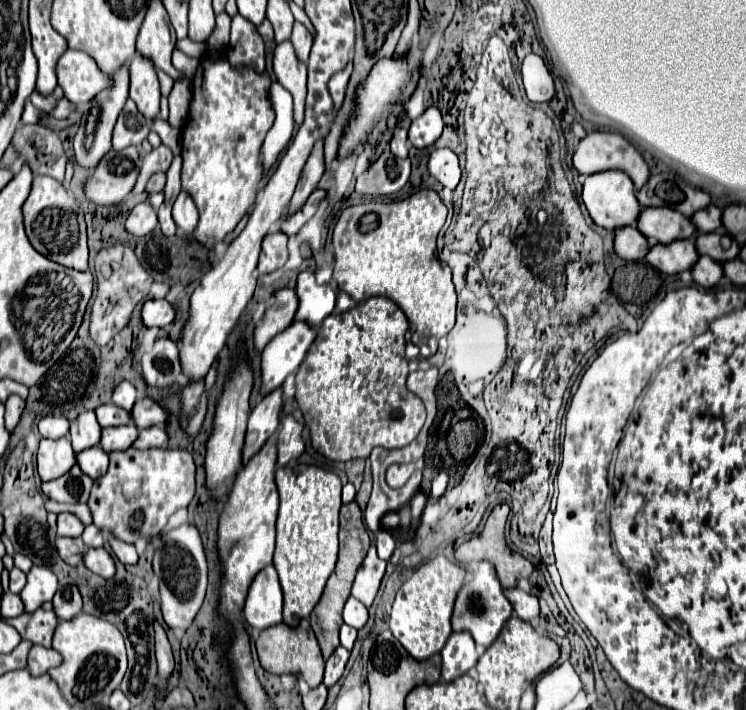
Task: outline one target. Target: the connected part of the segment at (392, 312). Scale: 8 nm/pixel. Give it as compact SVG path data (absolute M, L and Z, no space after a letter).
M373 296L359 302L355 308L343 314L329 314L319 328L315 344L311 344L303 364L299 366L295 388L297 404L303 412L305 424L311 430L313 448L329 460L347 462L353 458L369 458L375 446L387 450L403 448L415 440L425 424L423 402L407 390L405 378L407 358L405 358L405 332L409 322L403 310L389 298Z

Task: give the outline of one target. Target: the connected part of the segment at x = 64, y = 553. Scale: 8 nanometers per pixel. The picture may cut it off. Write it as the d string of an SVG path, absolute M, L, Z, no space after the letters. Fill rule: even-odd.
M57 538L55 540L55 548L59 552L59 558L65 560L67 564L71 564L71 566L81 564L83 548L85 548L81 538Z

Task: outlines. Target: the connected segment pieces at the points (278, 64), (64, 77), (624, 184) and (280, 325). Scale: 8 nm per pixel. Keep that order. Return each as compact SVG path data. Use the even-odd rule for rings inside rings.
M283 42L273 54L273 72L277 82L293 96L293 120L297 126L303 122L305 96L307 96L307 66L295 60L291 42Z
M65 50L57 60L55 72L57 86L63 88L63 96L73 104L85 104L95 92L99 92L99 88L111 84L111 78L95 68L95 60L79 50Z
M619 170L591 174L583 184L581 198L583 198L585 206L587 206L587 212L589 212L591 220L601 228L619 230L619 228L637 224L641 204L639 204L637 196L635 196L635 186L633 186L631 178L627 174L623 174L623 172L619 172Z
M291 288L275 292L273 298L275 298L275 302L267 308L261 326L257 326L255 334L253 334L257 350L263 350L273 336L283 332L283 328L287 328L287 324L291 324L291 320L295 318L295 312L299 308L297 292Z

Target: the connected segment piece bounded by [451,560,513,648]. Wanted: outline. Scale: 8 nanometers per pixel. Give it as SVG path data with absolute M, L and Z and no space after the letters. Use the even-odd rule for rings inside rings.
M483 560L483 562L477 564L477 570L473 572L471 580L467 580L461 586L459 594L457 594L455 610L453 610L453 618L451 618L451 626L453 626L453 632L467 630L473 636L475 644L487 648L499 636L499 632L501 632L503 624L509 620L511 612L513 612L513 608L511 608L509 600L503 594L503 588L499 584L499 578L495 574L493 564L489 564L489 562Z

